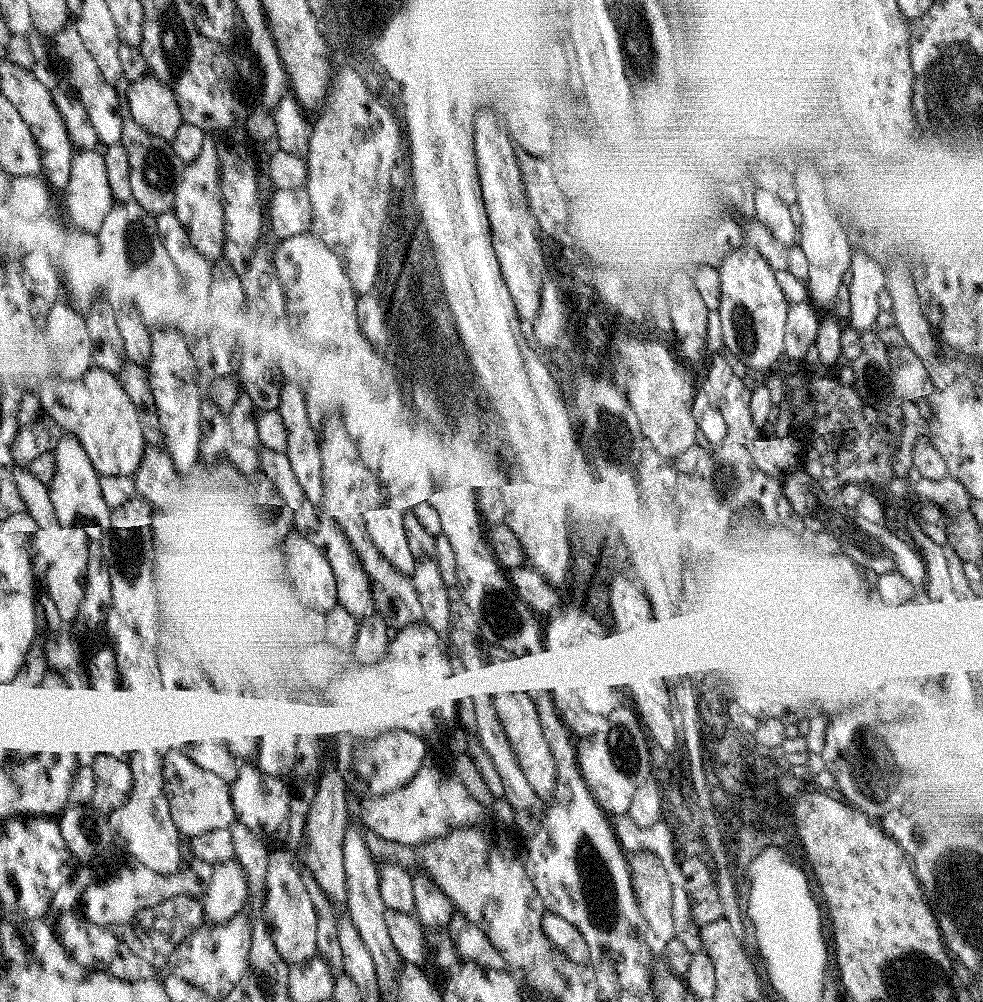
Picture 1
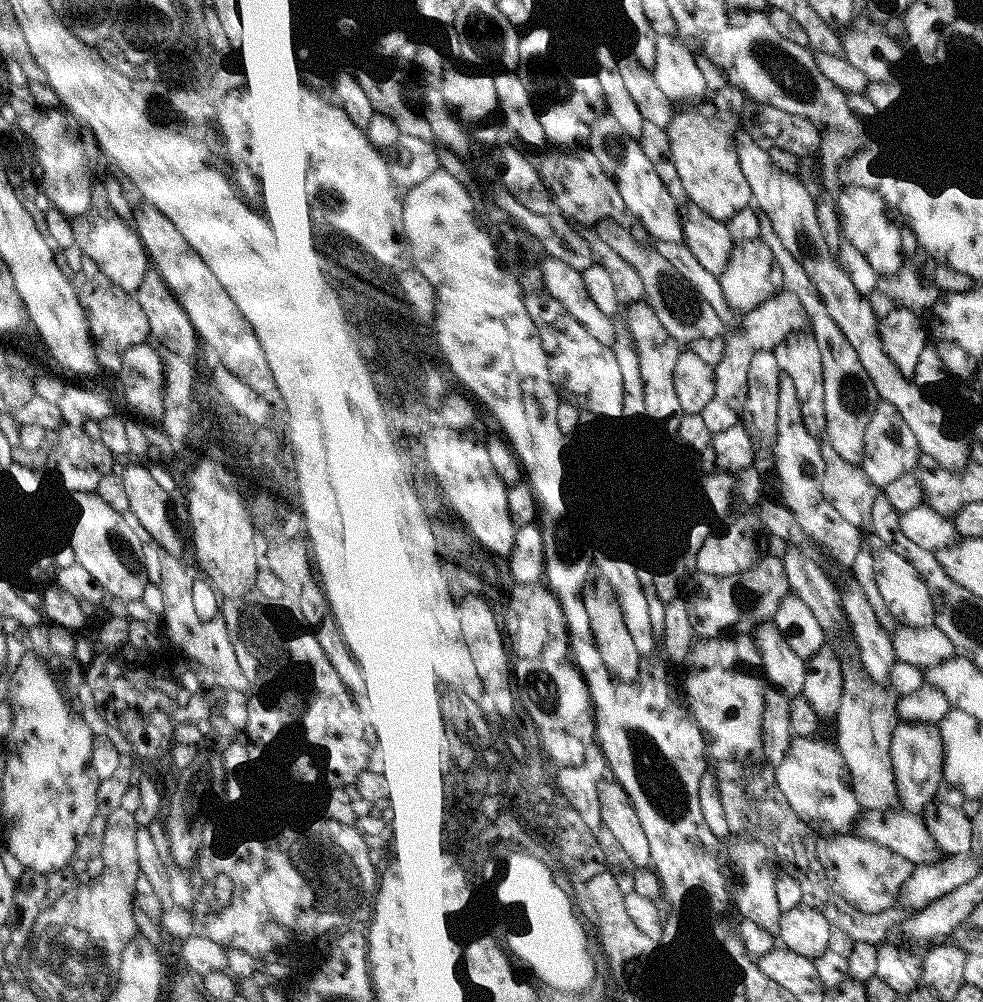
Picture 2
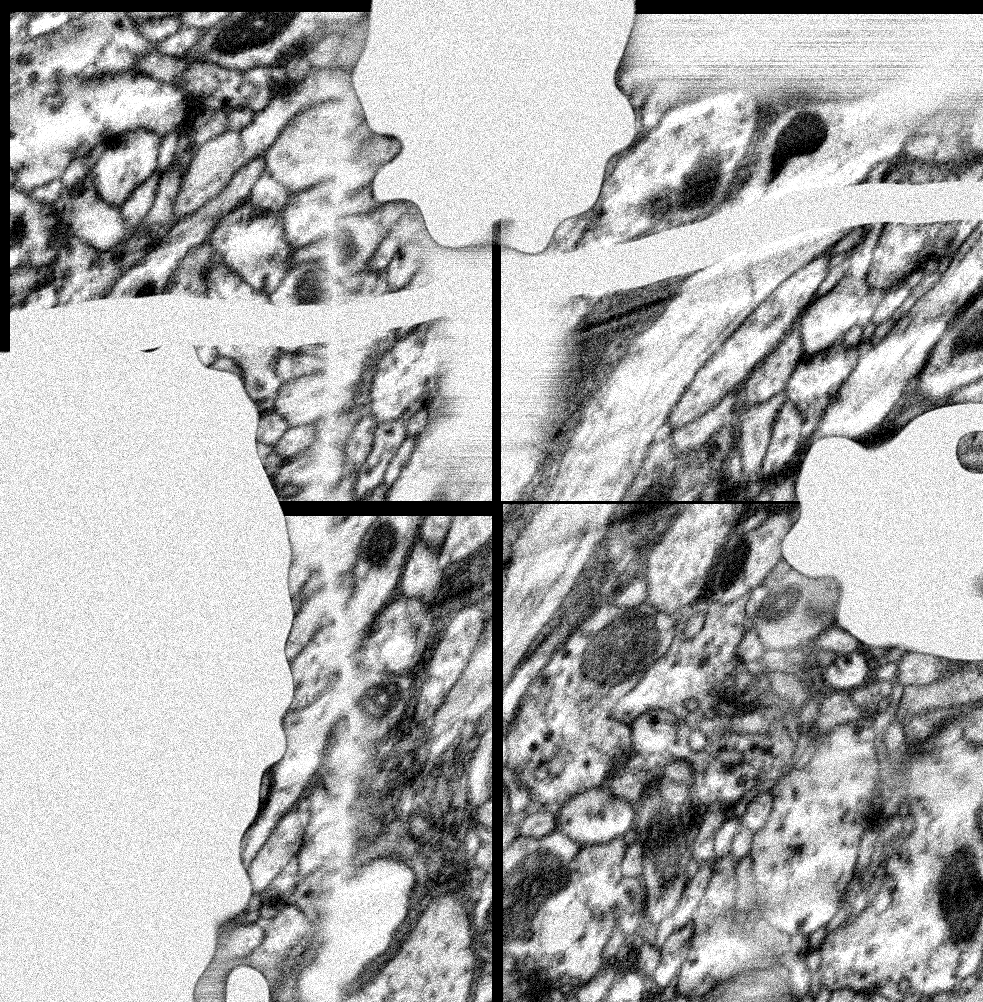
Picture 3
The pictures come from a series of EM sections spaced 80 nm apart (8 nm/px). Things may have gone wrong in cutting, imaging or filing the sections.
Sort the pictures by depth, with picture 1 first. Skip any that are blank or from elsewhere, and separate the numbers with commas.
1, 2, 3

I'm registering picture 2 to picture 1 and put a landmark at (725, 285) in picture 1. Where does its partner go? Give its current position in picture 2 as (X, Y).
(103, 503)

